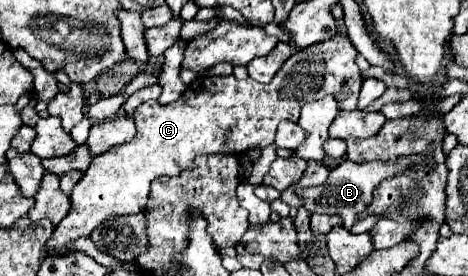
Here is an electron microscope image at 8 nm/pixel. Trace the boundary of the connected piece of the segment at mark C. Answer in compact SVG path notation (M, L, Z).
M335 36L325 42L317 42L309 48L303 48L301 52L293 54L279 74L269 84L259 84L253 78L237 80L235 76L205 76L191 82L185 90L185 94L171 102L171 104L159 104L157 100L145 102L135 110L135 126L137 134L131 142L125 142L121 146L113 146L105 154L99 154L93 158L91 166L85 170L83 178L75 184L71 192L71 210L69 214L55 226L53 236L47 240L47 256L63 256L71 252L69 244L77 238L89 238L91 232L101 226L109 218L137 214L145 210L147 198L149 198L149 184L151 180L159 176L177 176L199 154L221 154L221 152L245 152L249 148L265 148L273 144L275 132L281 120L299 120L301 106L305 102L313 102L321 96L333 94L339 100L341 110L355 110L357 96L361 90L361 70L355 64L357 50L353 48L351 40L347 36Z

